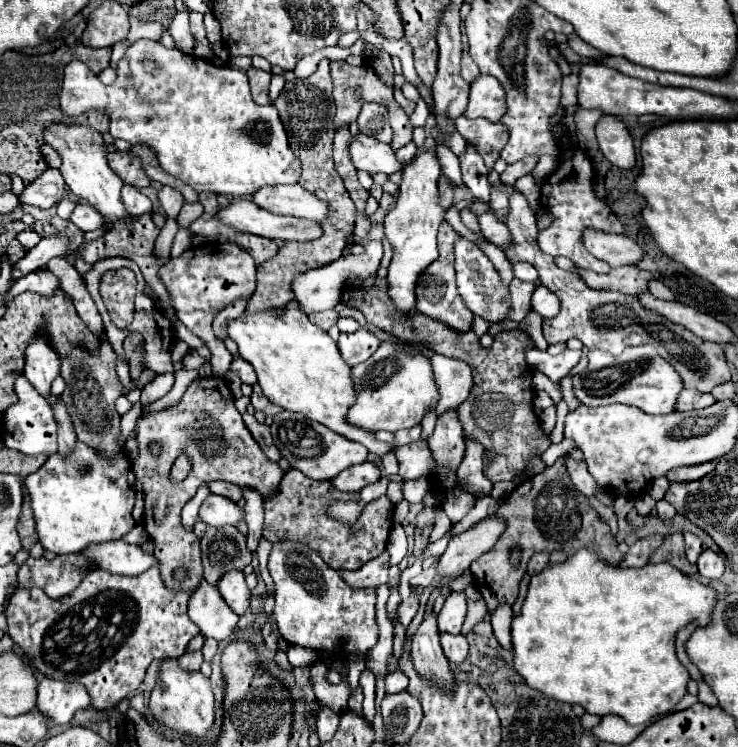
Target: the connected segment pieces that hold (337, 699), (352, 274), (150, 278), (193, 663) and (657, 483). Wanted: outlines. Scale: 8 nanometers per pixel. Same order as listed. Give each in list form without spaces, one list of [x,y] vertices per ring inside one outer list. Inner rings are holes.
[[[316,660],[310,666],[310,684],[314,688],[316,698],[332,708],[334,712],[342,712],[348,708],[348,690],[346,690],[346,676],[342,676],[342,682],[338,686],[332,686],[326,679],[328,667]]]
[[[366,242],[364,244],[366,252],[362,256],[346,256],[346,258],[338,258],[326,266],[320,266],[320,268],[314,268],[314,270],[308,270],[306,274],[298,276],[294,280],[294,294],[296,294],[296,300],[300,302],[302,310],[306,314],[310,312],[322,312],[322,310],[330,310],[334,308],[340,300],[342,300],[342,290],[346,290],[348,284],[354,284],[358,280],[364,280],[368,276],[374,276],[376,270],[378,270],[378,264],[382,260],[382,254],[384,254],[384,248],[382,248],[382,242]]]
[[[150,214],[134,216],[134,222],[130,222],[130,226],[114,226],[114,230],[108,230],[102,238],[84,244],[82,250],[78,252],[78,256],[82,254],[82,258],[84,258],[86,262],[90,262],[90,264],[96,262],[98,258],[108,258],[108,256],[124,256],[124,258],[130,258],[130,260],[134,260],[134,262],[140,266],[146,284],[152,288],[152,290],[146,288],[146,294],[152,296],[152,298],[154,298],[154,294],[156,294],[158,300],[162,300],[162,302],[172,302],[172,298],[170,298],[166,286],[162,284],[162,280],[160,280],[160,276],[158,276],[158,268],[160,268],[162,262],[156,260],[154,254],[152,254],[156,236],[158,236],[158,228],[152,224]],[[152,292],[154,292],[154,294],[152,294]]]
[[[188,652],[188,654],[182,654],[178,658],[178,666],[184,672],[198,672],[200,664],[202,664],[202,654],[200,652]]]
[[[665,476],[659,477],[650,484],[648,493],[654,500],[659,501],[664,497],[669,486],[670,482]]]

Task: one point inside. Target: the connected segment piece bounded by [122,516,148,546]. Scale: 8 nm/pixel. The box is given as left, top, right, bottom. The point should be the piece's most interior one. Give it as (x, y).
(137, 536)

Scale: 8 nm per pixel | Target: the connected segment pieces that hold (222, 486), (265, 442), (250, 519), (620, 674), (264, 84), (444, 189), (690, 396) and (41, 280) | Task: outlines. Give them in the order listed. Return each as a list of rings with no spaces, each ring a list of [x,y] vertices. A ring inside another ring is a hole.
[[[210,482],[210,492],[220,494],[220,496],[226,496],[226,498],[230,498],[234,502],[238,502],[242,498],[240,486],[234,486],[230,482]]]
[[[244,414],[244,424],[250,430],[250,434],[254,436],[254,440],[258,442],[260,450],[268,456],[268,460],[278,462],[280,454],[278,454],[278,448],[274,446],[272,438],[270,438],[270,428],[266,424],[258,424],[258,420],[254,416],[250,416],[250,414]]]
[[[244,490],[246,498],[246,524],[248,524],[248,550],[254,552],[258,542],[262,540],[262,530],[264,530],[264,502],[254,494],[254,490]]]
[[[582,548],[578,550],[574,556],[570,556],[568,560],[560,562],[560,564],[546,564],[546,568],[532,576],[530,584],[528,584],[528,594],[526,600],[522,604],[522,610],[518,616],[514,616],[512,620],[512,654],[514,654],[514,670],[526,680],[526,684],[532,690],[542,692],[544,696],[558,700],[558,702],[566,702],[566,704],[580,704],[586,712],[590,714],[598,714],[598,716],[606,716],[606,714],[616,714],[622,716],[628,724],[644,724],[650,718],[656,718],[660,714],[668,714],[684,696],[686,692],[686,682],[688,682],[688,672],[686,668],[678,662],[676,652],[674,652],[674,636],[678,632],[678,628],[682,628],[686,622],[690,622],[692,618],[702,626],[708,622],[710,618],[710,610],[714,608],[716,602],[716,592],[704,584],[700,584],[694,576],[686,576],[680,570],[676,570],[670,564],[646,564],[642,568],[622,568],[622,566],[612,566],[608,562],[604,562],[594,550]]]
[[[248,70],[246,72],[250,78],[250,90],[252,90],[252,98],[256,104],[272,104],[270,96],[268,96],[268,84],[272,74],[270,72],[262,72],[262,70]]]
[[[440,178],[440,184],[438,184],[438,204],[444,210],[452,206],[452,186],[450,186],[450,180],[446,178]]]
[[[682,390],[678,400],[676,400],[676,410],[678,412],[690,412],[690,410],[698,410],[698,408],[706,408],[712,406],[716,400],[712,394],[702,394],[696,390]]]
[[[44,268],[40,272],[32,272],[20,280],[16,280],[10,288],[10,292],[6,294],[6,303],[12,301],[18,294],[26,292],[26,290],[32,290],[32,292],[38,292],[42,296],[50,296],[54,294],[54,290],[58,288],[58,280]]]

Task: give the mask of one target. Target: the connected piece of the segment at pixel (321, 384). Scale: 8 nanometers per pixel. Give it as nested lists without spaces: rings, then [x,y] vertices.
[[[268,308],[242,314],[236,320],[228,320],[228,336],[238,344],[240,356],[254,366],[258,384],[262,386],[264,396],[270,398],[272,404],[278,404],[290,412],[300,412],[306,418],[316,420],[354,442],[360,442],[380,458],[420,438],[422,428],[414,426],[410,430],[396,432],[394,444],[386,444],[378,442],[372,432],[352,428],[346,422],[346,410],[354,402],[350,366],[342,362],[336,342],[316,324],[312,324],[308,316],[300,310]]]

